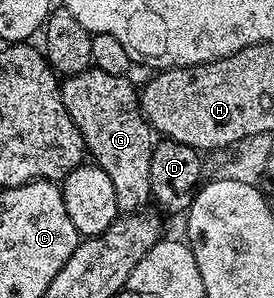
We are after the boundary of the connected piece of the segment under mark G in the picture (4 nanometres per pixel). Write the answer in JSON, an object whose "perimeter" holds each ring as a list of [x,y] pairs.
{"perimeter":[[[90,66],[84,72],[66,76],[60,81],[63,106],[67,106],[67,114],[71,114],[71,122],[75,122],[92,163],[101,168],[103,174],[107,174],[107,178],[111,178],[111,186],[115,186],[117,210],[121,214],[132,214],[144,209],[145,202],[150,201],[151,154],[155,143],[155,133],[141,112],[138,85],[133,85],[129,79],[128,75],[107,74]]]}

